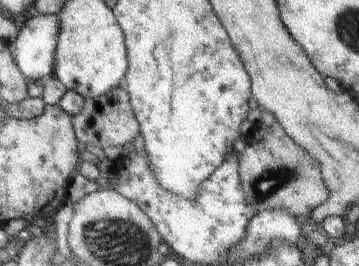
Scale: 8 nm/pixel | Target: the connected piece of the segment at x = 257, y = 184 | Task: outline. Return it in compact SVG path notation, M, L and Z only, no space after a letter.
M261 111L260 122L248 132L244 140L246 148L237 156L244 202L254 215L267 210L281 210L293 217L307 217L329 197L320 165L285 133L273 114Z

